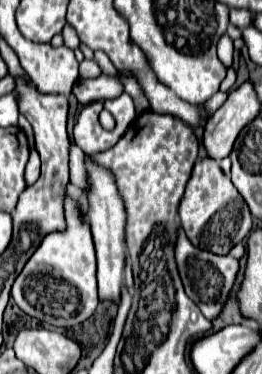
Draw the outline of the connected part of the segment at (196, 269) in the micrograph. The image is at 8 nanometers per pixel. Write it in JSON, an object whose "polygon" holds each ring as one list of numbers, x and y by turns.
{"polygon":[[180,231,178,235,178,243,176,243,176,261,178,261,178,269,180,269,180,277,184,281,184,289,186,289,186,295,200,307,200,311,210,319,214,321,222,309,224,309,224,303,228,301,230,293,232,293,232,287,234,287,234,281,238,277,238,271,240,271,240,263,238,259,234,259,232,255,214,255,210,251,200,251,196,249,188,237,184,235,184,231]]}

